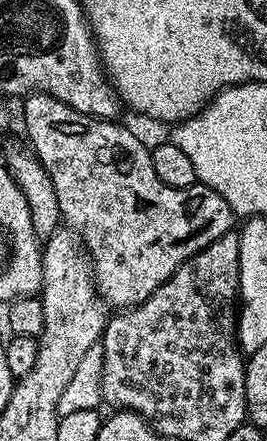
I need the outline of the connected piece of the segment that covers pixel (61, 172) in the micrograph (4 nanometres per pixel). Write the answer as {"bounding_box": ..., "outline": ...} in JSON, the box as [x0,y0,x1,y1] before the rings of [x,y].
{"bounding_box":[22,92,237,310],"outline":[[[32,92],[30,96],[22,101],[22,104],[23,124],[27,127],[28,138],[31,139],[30,147],[33,149],[36,159],[43,164],[44,170],[48,172],[48,176],[52,180],[57,202],[60,204],[62,223],[78,232],[80,240],[83,241],[86,247],[87,255],[91,257],[91,266],[95,273],[95,287],[99,289],[100,296],[112,309],[126,310],[134,308],[136,304],[145,302],[186,260],[193,258],[193,254],[197,254],[202,248],[209,246],[209,242],[221,238],[221,234],[232,231],[234,224],[231,223],[236,223],[237,217],[231,211],[229,202],[225,202],[225,198],[221,198],[221,194],[209,190],[204,184],[198,182],[192,188],[165,186],[165,182],[161,182],[157,178],[157,170],[153,170],[151,148],[148,145],[143,145],[129,129],[122,128],[119,122],[115,120],[97,120],[94,116],[81,114],[77,110],[65,106],[47,92]]]}

